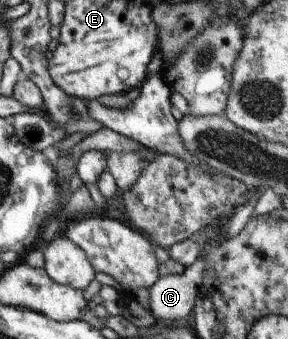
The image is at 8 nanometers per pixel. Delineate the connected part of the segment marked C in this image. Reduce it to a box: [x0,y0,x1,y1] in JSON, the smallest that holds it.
[148,257,204,320]

